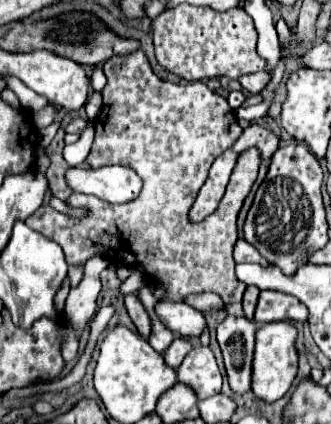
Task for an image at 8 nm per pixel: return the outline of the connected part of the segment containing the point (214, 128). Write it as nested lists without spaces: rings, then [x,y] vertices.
[[[134,51],[134,53],[124,55],[124,57],[112,57],[112,59],[108,59],[108,63],[104,65],[104,73],[106,73],[106,77],[108,77],[108,83],[106,83],[106,87],[104,87],[104,89],[102,89],[102,93],[100,93],[100,95],[102,95],[102,99],[104,99],[104,109],[102,109],[102,111],[100,111],[100,115],[98,115],[98,119],[100,119],[100,121],[102,121],[102,125],[104,125],[104,131],[96,131],[96,139],[94,139],[94,143],[92,143],[92,151],[90,151],[90,155],[88,155],[88,159],[86,159],[86,161],[88,161],[88,165],[90,165],[90,167],[112,165],[112,163],[120,163],[120,165],[134,167],[134,169],[136,169],[136,173],[138,173],[138,175],[142,177],[142,181],[144,181],[142,193],[140,193],[140,195],[138,195],[138,197],[133,201],[124,204],[111,204],[106,201],[102,201],[93,195],[73,193],[66,202],[67,205],[70,207],[87,208],[89,213],[86,217],[76,219],[66,215],[66,213],[54,211],[54,209],[50,209],[50,207],[40,207],[34,215],[30,215],[30,217],[26,219],[26,225],[28,225],[30,229],[34,229],[34,231],[42,233],[44,237],[48,237],[48,239],[56,241],[56,243],[62,247],[62,251],[64,251],[64,255],[66,255],[66,263],[68,263],[68,265],[84,265],[88,259],[92,259],[92,257],[100,255],[100,257],[106,257],[106,259],[108,259],[108,261],[112,261],[112,263],[122,263],[122,265],[126,265],[126,267],[140,267],[140,269],[144,271],[144,275],[148,277],[148,279],[146,279],[148,283],[158,285],[158,287],[162,287],[162,289],[164,289],[164,297],[162,297],[162,301],[182,303],[188,295],[192,295],[192,293],[206,293],[206,291],[220,295],[220,297],[222,297],[222,301],[224,301],[226,305],[242,301],[242,293],[244,293],[246,285],[244,285],[244,283],[240,283],[240,281],[236,279],[236,275],[234,275],[232,247],[234,247],[234,243],[236,243],[236,239],[238,239],[238,231],[236,231],[236,217],[238,217],[238,211],[240,211],[240,207],[242,207],[242,203],[244,203],[244,197],[248,195],[248,191],[250,191],[250,187],[252,187],[252,183],[254,183],[254,179],[256,179],[256,175],[258,175],[260,153],[242,153],[242,155],[240,155],[240,159],[238,159],[238,163],[236,163],[236,167],[234,167],[234,171],[232,171],[232,175],[230,175],[230,183],[228,183],[228,187],[226,187],[226,193],[224,193],[224,197],[222,197],[222,201],[220,201],[218,209],[216,209],[210,217],[206,217],[206,219],[204,219],[204,221],[200,221],[200,223],[194,223],[194,221],[190,221],[190,217],[188,217],[188,211],[190,211],[190,207],[192,207],[192,203],[194,203],[194,199],[196,199],[198,189],[200,189],[200,187],[202,187],[202,183],[206,181],[206,175],[208,175],[208,169],[210,169],[212,161],[214,161],[220,153],[224,153],[226,149],[230,149],[230,147],[236,143],[236,139],[240,137],[242,127],[240,127],[240,125],[238,125],[238,121],[236,121],[236,111],[234,111],[234,109],[230,109],[230,105],[226,103],[226,99],[224,99],[222,95],[218,95],[216,91],[208,89],[208,86],[204,82],[182,81],[181,83],[168,83],[168,81],[160,81],[160,77],[156,77],[156,75],[152,73],[152,69],[150,69],[150,65],[148,65],[148,59],[144,57],[144,53],[142,53],[142,51]]]

